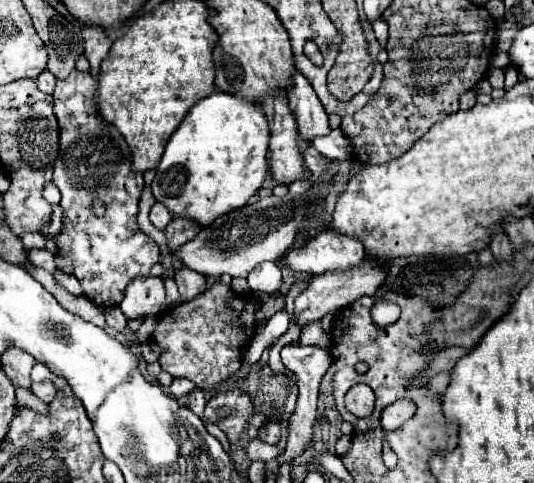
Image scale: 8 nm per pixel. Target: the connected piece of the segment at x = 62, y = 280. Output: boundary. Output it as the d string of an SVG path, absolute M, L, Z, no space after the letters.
M56 269L56 271L52 273L52 277L54 277L56 283L60 283L70 295L74 295L74 297L84 297L84 289L80 287L80 283L78 283L78 279L76 279L74 275L68 275L68 273Z

